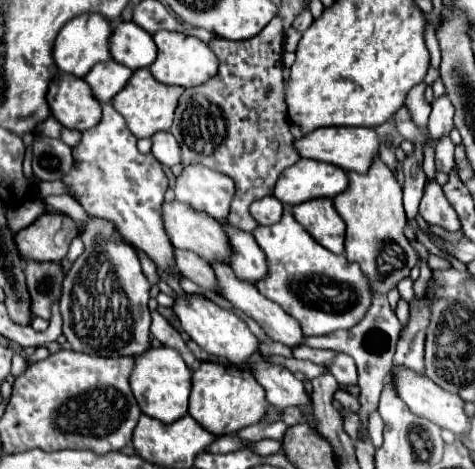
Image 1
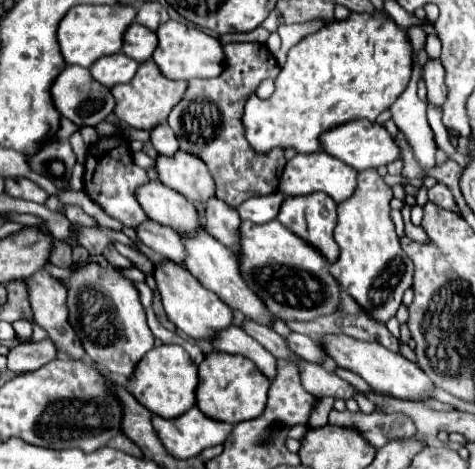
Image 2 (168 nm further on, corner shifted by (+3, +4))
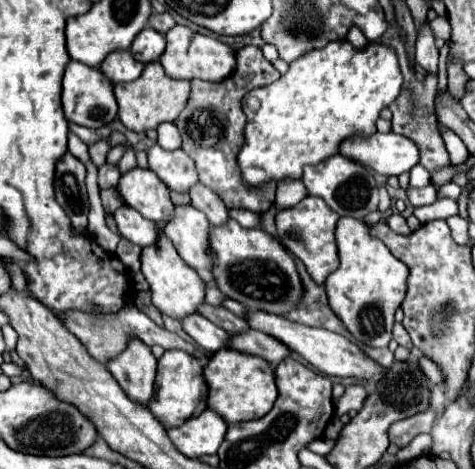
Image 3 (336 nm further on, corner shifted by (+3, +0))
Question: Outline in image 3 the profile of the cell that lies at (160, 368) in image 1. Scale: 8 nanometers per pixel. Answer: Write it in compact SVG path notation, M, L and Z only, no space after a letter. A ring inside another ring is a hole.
M166 351L160 359L158 359L158 373L156 373L156 381L154 381L154 401L150 401L148 409L154 413L154 417L162 423L164 429L172 429L172 427L180 427L186 419L200 415L208 403L208 385L204 381L204 373L202 373L202 363L188 355L186 351Z

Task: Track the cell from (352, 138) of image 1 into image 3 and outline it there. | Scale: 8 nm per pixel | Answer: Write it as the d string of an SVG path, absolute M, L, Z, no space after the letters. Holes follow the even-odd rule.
M374 133L370 137L354 135L342 143L340 153L386 177L398 177L420 163L416 143L394 133Z

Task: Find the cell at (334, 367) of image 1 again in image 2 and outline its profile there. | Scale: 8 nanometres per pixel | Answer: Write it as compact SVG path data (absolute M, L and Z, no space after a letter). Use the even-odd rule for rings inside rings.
M290 333L290 335L286 337L286 341L288 341L290 349L292 349L296 355L300 355L302 359L306 359L306 361L312 361L312 363L324 363L324 361L328 359L324 347L322 347L318 341L306 337L306 335Z

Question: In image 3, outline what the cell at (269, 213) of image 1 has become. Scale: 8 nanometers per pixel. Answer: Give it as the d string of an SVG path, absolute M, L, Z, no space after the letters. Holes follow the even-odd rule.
M228 209L228 215L238 221L242 227L258 227L260 225L260 215L248 209Z

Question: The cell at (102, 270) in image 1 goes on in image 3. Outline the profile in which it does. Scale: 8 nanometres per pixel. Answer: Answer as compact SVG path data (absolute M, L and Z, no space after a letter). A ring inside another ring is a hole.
M132 339L128 349L108 363L108 371L114 375L130 401L148 405L150 395L154 393L156 377L156 357L150 353L150 347Z

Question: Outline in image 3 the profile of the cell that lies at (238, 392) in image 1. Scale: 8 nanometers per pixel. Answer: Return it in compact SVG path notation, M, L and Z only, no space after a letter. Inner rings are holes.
M220 349L204 367L208 383L208 407L216 411L226 423L240 423L264 417L278 395L274 371L270 363L258 355L246 355L234 349Z

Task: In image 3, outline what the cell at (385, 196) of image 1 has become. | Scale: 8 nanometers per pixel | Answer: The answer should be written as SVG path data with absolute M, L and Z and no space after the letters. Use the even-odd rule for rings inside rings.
M342 217L336 227L340 267L326 279L330 309L352 337L368 347L386 347L392 339L394 313L406 295L408 267L398 261L390 249L370 235L370 227L360 219Z

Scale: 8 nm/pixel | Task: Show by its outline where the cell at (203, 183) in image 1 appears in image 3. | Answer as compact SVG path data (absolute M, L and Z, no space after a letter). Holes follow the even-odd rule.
M158 145L148 149L148 167L174 191L188 191L198 183L194 161L182 151L166 151Z

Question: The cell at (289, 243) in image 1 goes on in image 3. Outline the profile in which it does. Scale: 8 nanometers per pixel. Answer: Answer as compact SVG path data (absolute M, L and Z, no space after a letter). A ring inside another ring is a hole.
M234 219L210 229L208 253L214 259L212 275L216 287L248 309L284 315L302 299L302 285L290 253L266 231L244 229Z

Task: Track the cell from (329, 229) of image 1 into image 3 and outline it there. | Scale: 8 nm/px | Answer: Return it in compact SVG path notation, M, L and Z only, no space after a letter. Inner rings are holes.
M306 197L298 205L288 207L278 211L276 215L276 227L278 227L278 237L286 245L286 249L296 255L304 265L310 277L314 279L316 285L324 285L324 279L338 269L338 251L336 251L336 223L338 223L338 213L330 211L326 207L324 199L318 197Z

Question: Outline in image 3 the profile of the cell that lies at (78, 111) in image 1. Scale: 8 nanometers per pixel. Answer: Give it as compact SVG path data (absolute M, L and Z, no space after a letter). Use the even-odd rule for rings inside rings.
M70 61L66 65L62 85L64 85L62 107L64 107L64 115L70 123L78 123L78 125L84 125L84 127L90 127L90 129L100 129L116 117L118 105L116 105L116 99L114 99L112 83L102 75L100 69L86 67L84 63L78 63L78 61Z

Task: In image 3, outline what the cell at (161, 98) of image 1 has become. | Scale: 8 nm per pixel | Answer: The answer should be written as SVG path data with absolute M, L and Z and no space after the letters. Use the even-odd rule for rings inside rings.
M152 61L144 65L142 75L136 81L130 83L116 83L114 85L114 95L118 101L118 119L136 133L156 129L164 121L176 121L182 109L186 107L186 101L190 97L190 81L178 81L170 79L162 65L158 61Z

